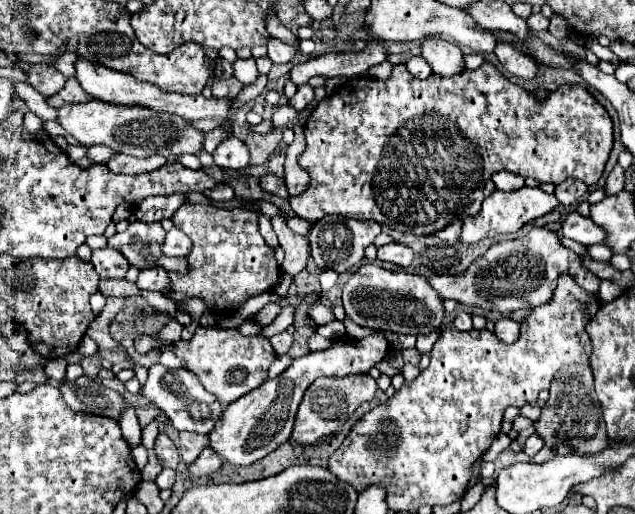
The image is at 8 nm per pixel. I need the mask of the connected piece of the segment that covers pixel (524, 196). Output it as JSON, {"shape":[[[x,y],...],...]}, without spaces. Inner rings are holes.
{"shape":[[[523,186],[515,192],[501,192],[501,190],[495,190],[489,198],[483,200],[483,206],[479,210],[477,216],[469,216],[467,220],[463,220],[463,232],[461,232],[461,242],[463,244],[473,244],[473,242],[479,242],[481,238],[487,238],[487,236],[497,236],[497,234],[509,234],[509,232],[517,232],[521,230],[527,222],[555,210],[557,206],[557,198],[553,194],[547,194],[543,192],[541,188],[529,188],[529,186]]]}

